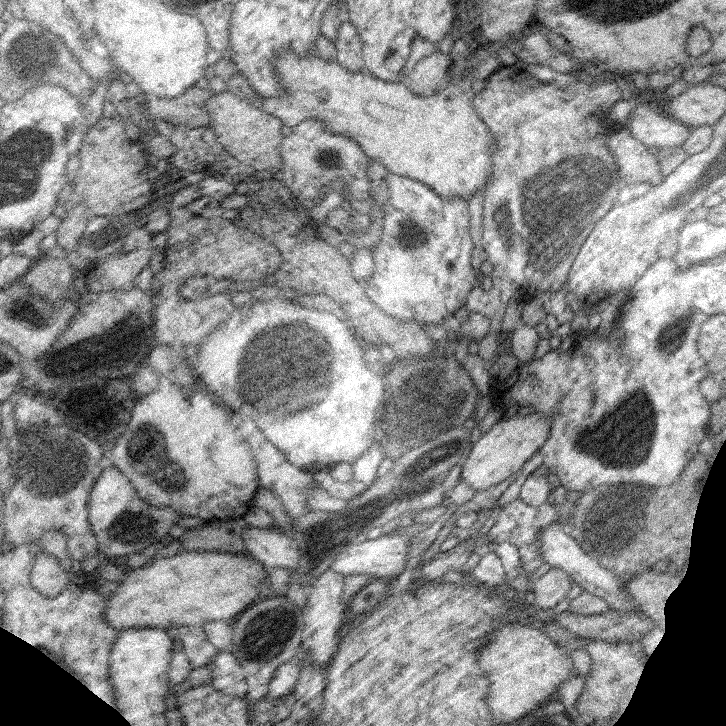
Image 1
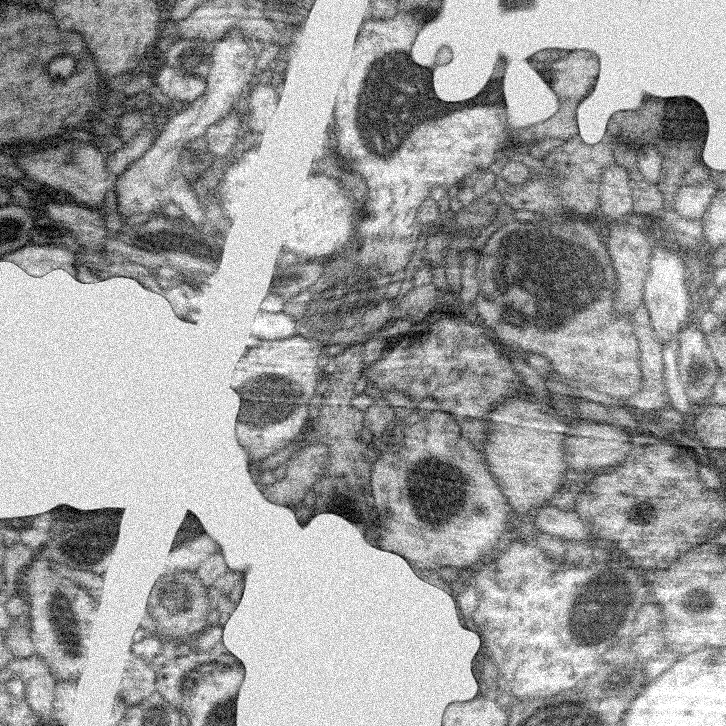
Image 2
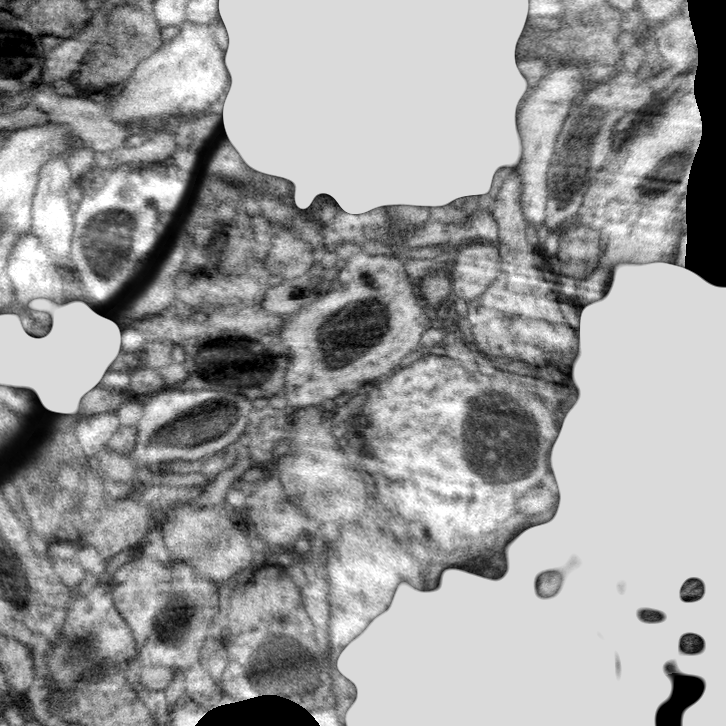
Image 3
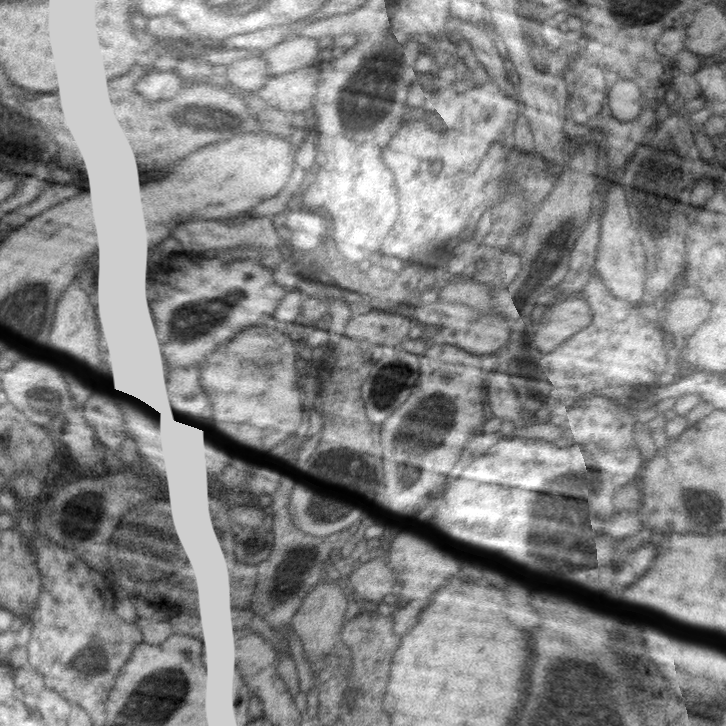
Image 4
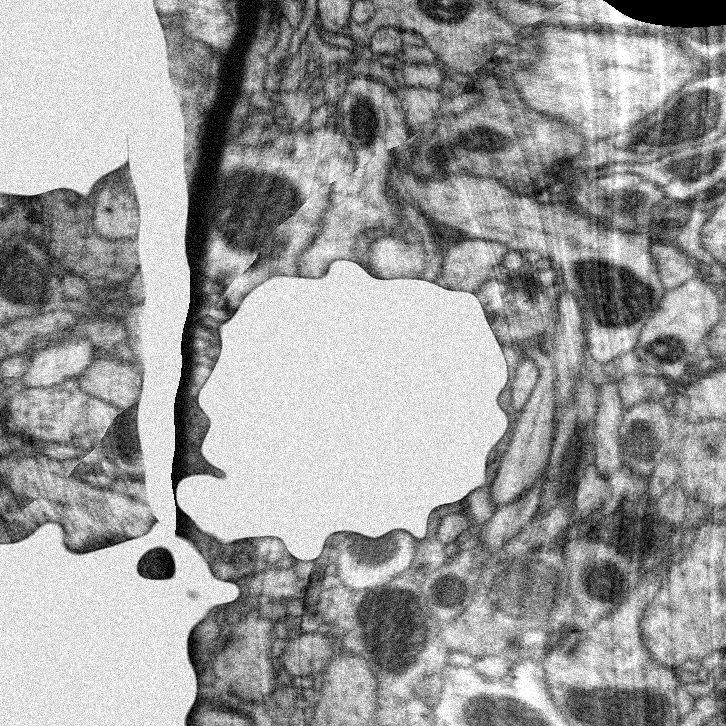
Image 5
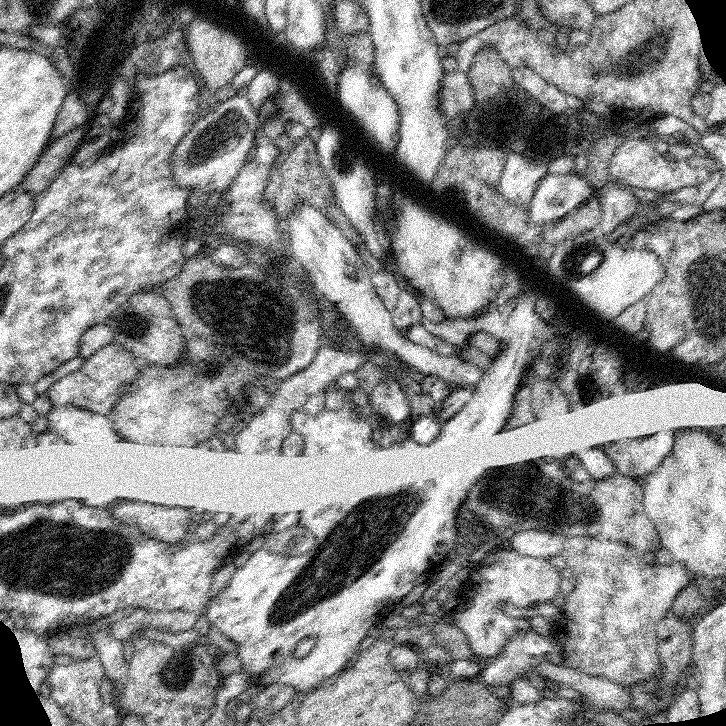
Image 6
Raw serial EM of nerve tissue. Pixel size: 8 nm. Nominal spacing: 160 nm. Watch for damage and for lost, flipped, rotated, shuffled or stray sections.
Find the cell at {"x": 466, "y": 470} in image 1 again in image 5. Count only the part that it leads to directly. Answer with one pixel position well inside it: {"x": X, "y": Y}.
{"x": 616, "y": 293}

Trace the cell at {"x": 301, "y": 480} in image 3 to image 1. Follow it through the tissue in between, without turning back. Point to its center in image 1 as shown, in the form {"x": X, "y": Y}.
{"x": 251, "y": 134}

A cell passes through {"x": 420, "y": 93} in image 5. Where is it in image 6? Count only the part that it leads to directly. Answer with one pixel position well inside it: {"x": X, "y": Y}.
{"x": 531, "y": 542}

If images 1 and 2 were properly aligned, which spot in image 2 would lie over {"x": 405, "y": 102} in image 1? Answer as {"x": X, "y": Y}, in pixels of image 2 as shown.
{"x": 561, "y": 460}

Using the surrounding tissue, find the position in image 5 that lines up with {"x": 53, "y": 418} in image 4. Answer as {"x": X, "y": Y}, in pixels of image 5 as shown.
{"x": 630, "y": 467}

